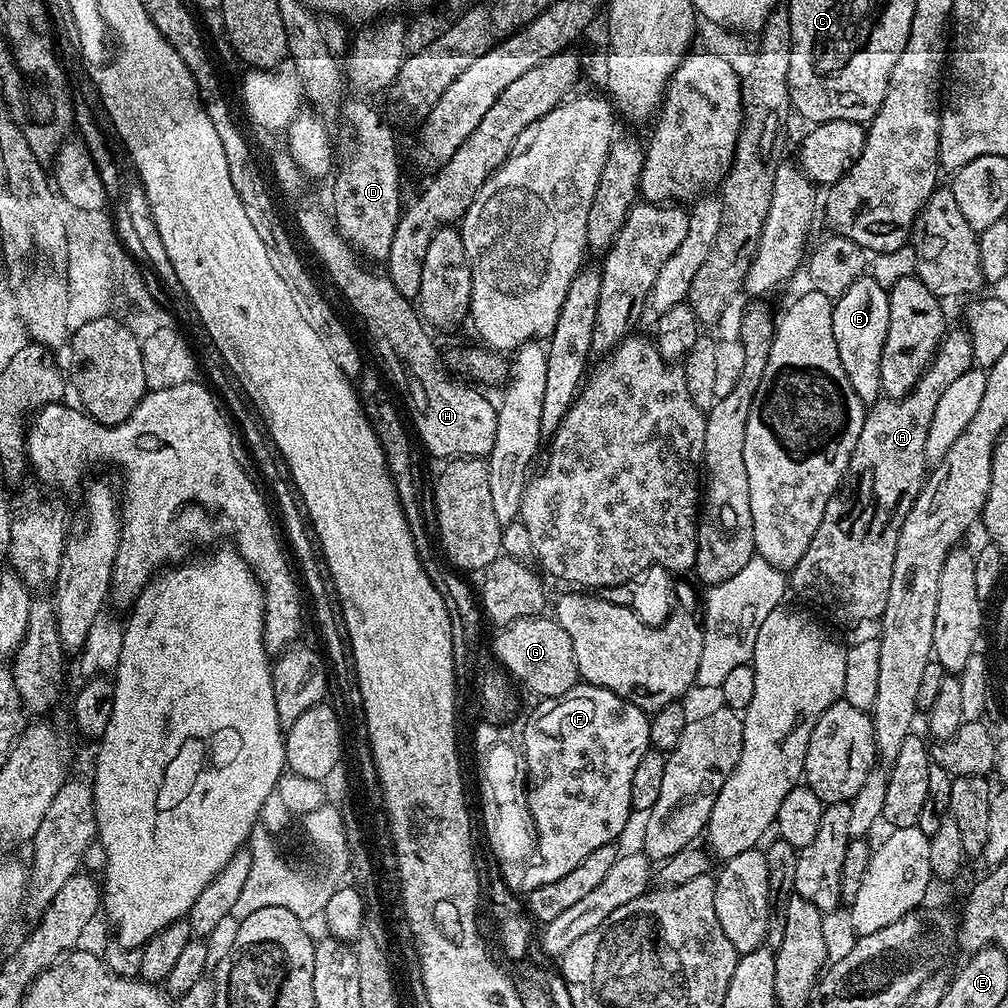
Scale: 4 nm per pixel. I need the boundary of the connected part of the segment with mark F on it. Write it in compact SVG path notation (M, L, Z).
M580 682L565 696L548 698L541 704L544 705L533 716L527 717L525 730L525 766L532 764L527 769L528 806L536 827L535 855L538 857L524 875L525 893L570 874L570 870L574 870L582 858L598 850L598 846L619 841L628 816L633 815L630 782L634 769L642 754L650 750L649 713L610 690Z

